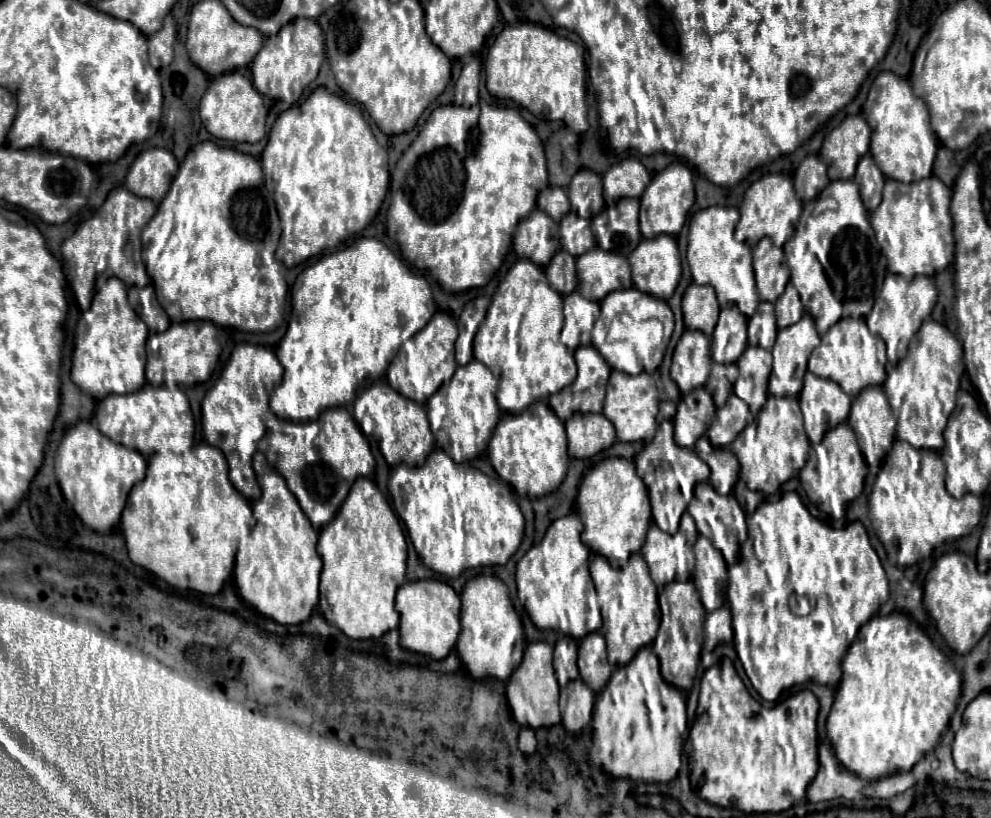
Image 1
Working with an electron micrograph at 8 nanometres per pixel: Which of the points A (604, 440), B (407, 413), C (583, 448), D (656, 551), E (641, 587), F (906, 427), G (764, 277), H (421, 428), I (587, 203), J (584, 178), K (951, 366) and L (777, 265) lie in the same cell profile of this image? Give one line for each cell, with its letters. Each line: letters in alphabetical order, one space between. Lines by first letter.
A C
B H
D
E
F K
G L
I J

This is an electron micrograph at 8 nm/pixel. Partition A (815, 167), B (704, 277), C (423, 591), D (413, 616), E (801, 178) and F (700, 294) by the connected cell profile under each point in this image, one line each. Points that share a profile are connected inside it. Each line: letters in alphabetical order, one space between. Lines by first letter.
A E
B
C D
F

